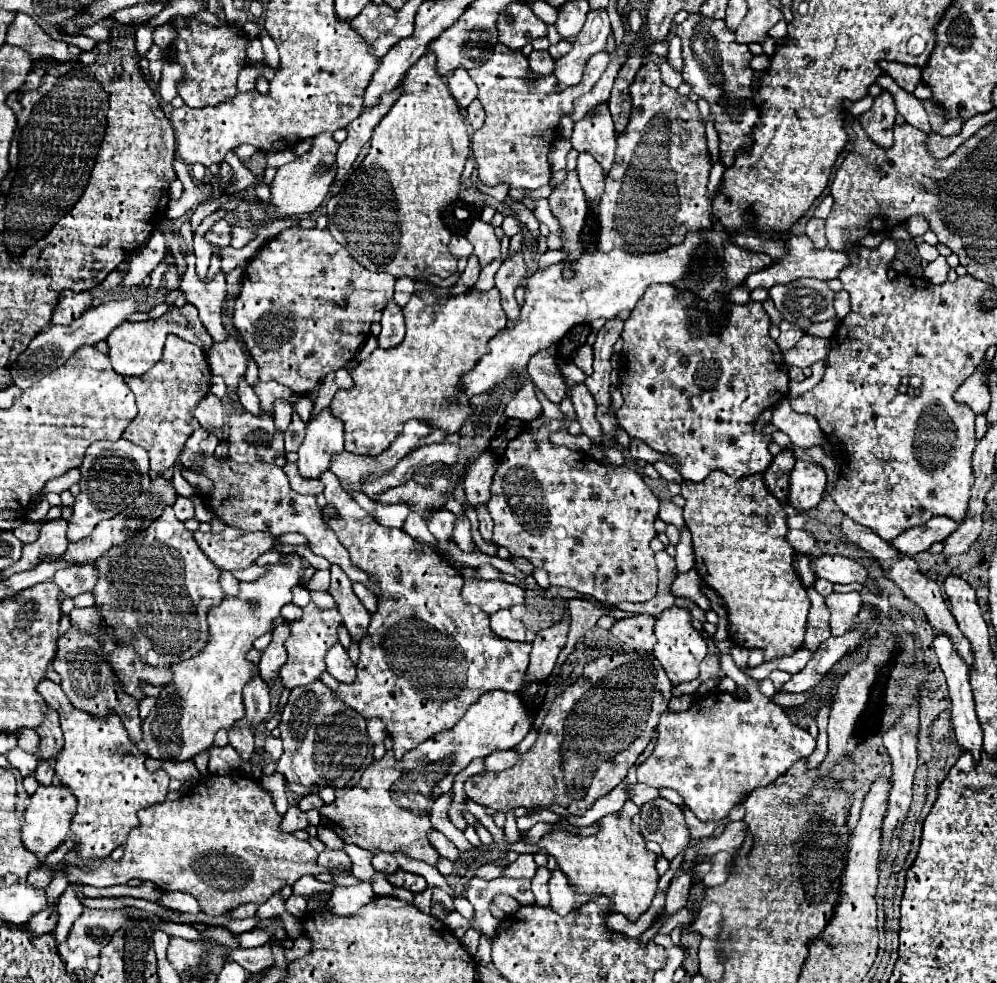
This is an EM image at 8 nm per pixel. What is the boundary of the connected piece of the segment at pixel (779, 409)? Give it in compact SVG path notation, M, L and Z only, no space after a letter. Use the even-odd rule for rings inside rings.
M783 398L775 408L773 408L773 420L771 420L781 432L785 432L791 438L793 446L799 448L809 448L813 444L821 444L817 438L813 440L813 436L821 434L821 428L817 424L817 420L813 416L805 416L795 412L789 406L789 400Z

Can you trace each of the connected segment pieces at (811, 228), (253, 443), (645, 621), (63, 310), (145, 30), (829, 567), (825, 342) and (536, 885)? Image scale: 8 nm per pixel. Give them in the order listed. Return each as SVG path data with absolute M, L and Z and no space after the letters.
M811 218L807 222L807 236L811 238L815 248L823 249L827 246L825 223L823 219Z
M235 406L229 414L229 458L239 464L267 462L275 464L277 456L285 454L285 432L279 432L271 412L251 414Z
M633 614L629 618L615 620L611 626L611 634L617 636L623 644L637 650L653 650L655 646L655 616L651 614Z
M89 290L85 292L79 292L79 294L61 294L59 298L59 304L55 308L55 314L51 318L51 322L59 322L59 324L69 324L73 320L77 320L85 310L91 308L91 302L93 302L93 296Z
M147 22L137 28L137 48L141 50L143 56L147 54L147 50L153 44L153 32L155 32L155 28L151 24L147 24Z
M819 556L813 564L811 570L819 576L825 578L833 584L851 584L859 582L865 584L869 580L869 568L865 568L859 560L845 558L845 556Z
M803 334L801 340L783 352L783 358L789 366L799 366L799 368L807 368L811 364L815 364L817 360L825 360L831 347L831 339L819 338L811 336L811 334Z
M537 868L535 878L531 880L531 888L535 894L535 904L537 906L549 906L549 892L547 892L547 880L551 878L551 872L547 868Z

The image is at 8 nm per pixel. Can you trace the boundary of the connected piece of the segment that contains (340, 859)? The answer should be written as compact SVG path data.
M323 850L319 854L319 866L325 866L325 868L351 868L351 860L345 852L339 852L339 850Z

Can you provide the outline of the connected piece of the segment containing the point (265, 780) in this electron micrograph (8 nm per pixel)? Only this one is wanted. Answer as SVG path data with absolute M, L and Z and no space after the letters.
M275 772L275 774L271 774L271 776L261 776L259 778L259 784L267 790L267 792L271 792L271 796L273 796L273 802L275 802L275 808L277 808L277 812L283 816L285 812L287 812L287 808L289 808L289 802L287 802L287 782L285 782L285 778L279 774L279 772Z

